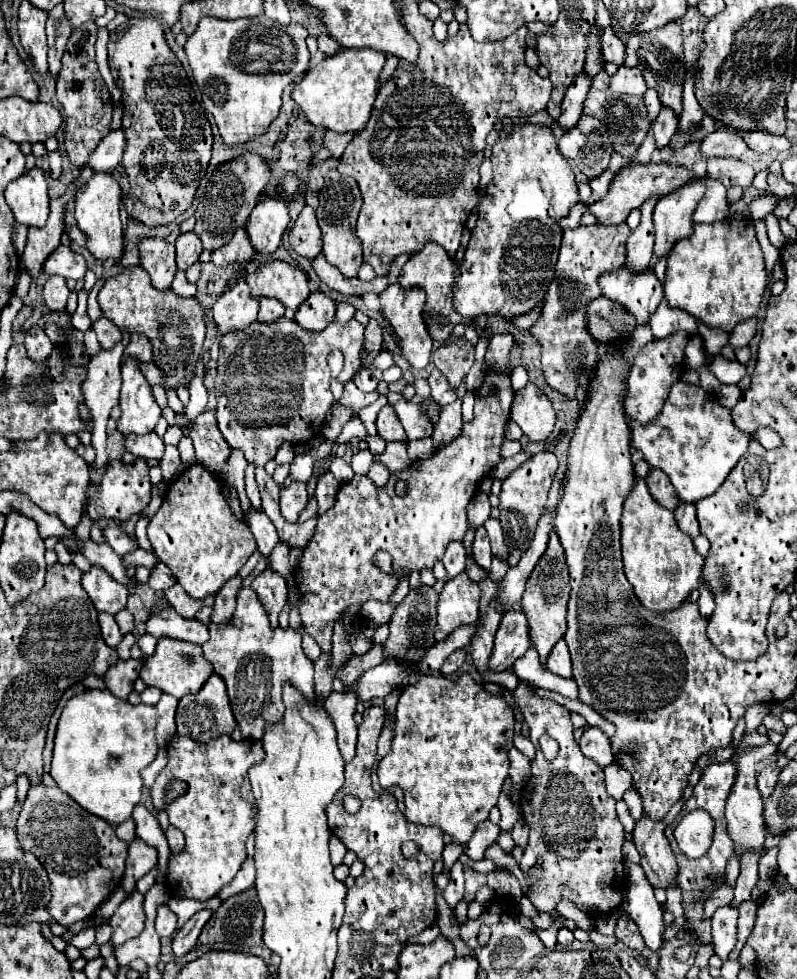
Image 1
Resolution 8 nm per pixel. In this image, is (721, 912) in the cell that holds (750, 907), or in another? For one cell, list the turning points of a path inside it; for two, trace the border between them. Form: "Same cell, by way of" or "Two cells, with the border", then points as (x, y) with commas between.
Two cells, with the border (730, 957), (731, 952), (735, 949), (737, 943), (737, 924), (739, 918), (738, 908)

